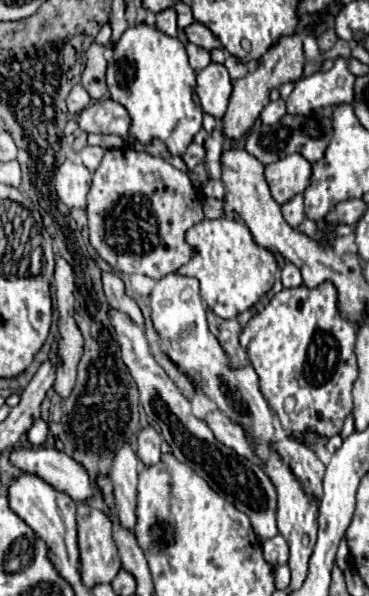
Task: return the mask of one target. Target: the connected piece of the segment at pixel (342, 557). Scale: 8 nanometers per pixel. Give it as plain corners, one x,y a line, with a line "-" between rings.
346,537
340,541
335,563
342,571
344,571
348,567
348,561
350,559
349,549
346,541

